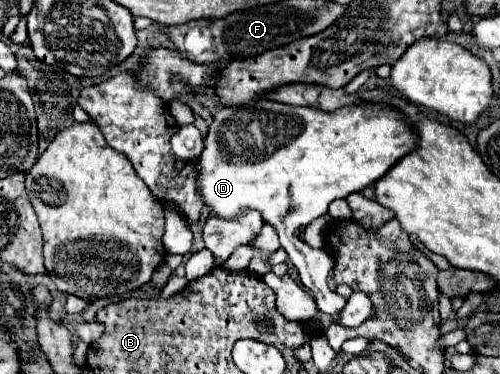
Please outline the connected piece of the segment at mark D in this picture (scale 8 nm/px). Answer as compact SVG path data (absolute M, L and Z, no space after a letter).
M260 99L252 105L222 107L214 115L210 133L204 139L204 151L198 157L198 193L202 195L202 201L220 217L238 217L252 209L260 211L264 221L276 229L282 249L288 253L300 275L300 283L310 289L318 309L336 321L346 305L346 299L336 291L330 291L326 283L326 277L334 267L334 259L328 259L326 251L312 249L302 243L298 237L294 237L294 231L326 215L328 205L334 199L346 199L350 193L358 193L382 179L402 157L412 153L416 147L418 133L412 123L394 105L386 103L362 101L358 105L336 109L334 113L282 105L270 99Z

